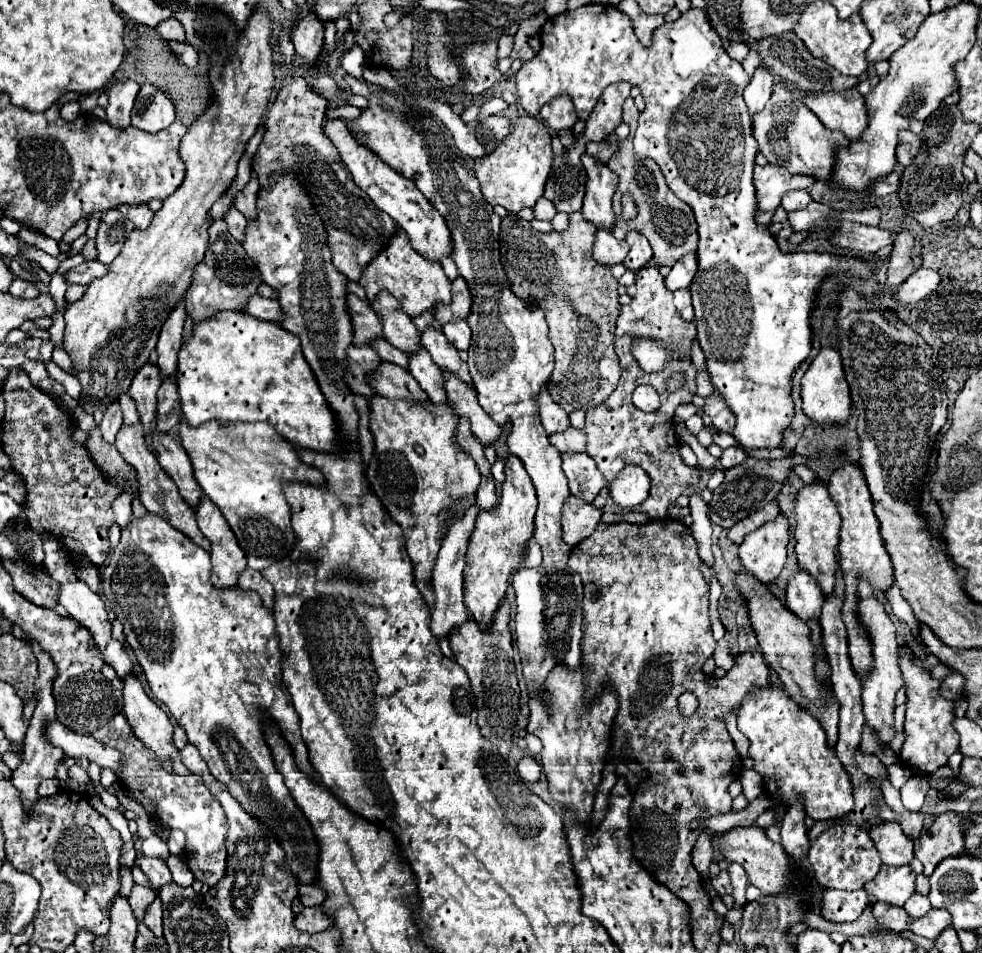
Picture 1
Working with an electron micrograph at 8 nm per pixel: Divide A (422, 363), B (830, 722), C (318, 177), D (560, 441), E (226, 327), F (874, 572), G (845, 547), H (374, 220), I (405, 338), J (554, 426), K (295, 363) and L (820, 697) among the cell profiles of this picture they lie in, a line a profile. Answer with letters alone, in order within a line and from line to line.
A
B L
C H
D
E K
F G
I
J

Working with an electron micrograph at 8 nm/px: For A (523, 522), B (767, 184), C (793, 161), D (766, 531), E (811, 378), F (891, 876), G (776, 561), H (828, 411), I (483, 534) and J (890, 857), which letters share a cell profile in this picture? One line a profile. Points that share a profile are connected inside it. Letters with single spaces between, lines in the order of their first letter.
A I
B
C
D G
E H
F
J

